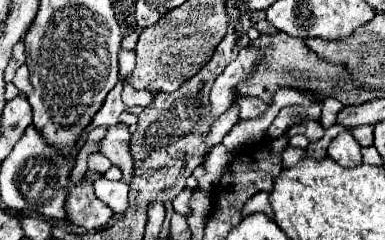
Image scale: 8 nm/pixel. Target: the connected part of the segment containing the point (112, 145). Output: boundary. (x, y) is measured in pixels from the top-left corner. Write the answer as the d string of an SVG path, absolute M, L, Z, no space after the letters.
M122 122L108 126L106 136L100 140L100 152L112 164L120 166L120 170L124 174L124 182L130 182L130 176L132 176L132 170L134 170L128 146L130 146L130 132L128 132L128 126L122 124Z

